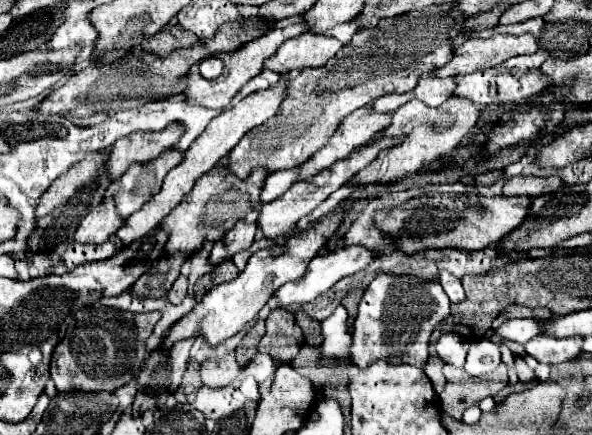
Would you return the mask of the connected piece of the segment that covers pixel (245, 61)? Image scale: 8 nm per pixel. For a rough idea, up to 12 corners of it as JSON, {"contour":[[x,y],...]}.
{"contour":[[305,21],[221,53],[217,79],[199,65],[185,75],[183,101],[225,109],[283,41],[305,33]]}

